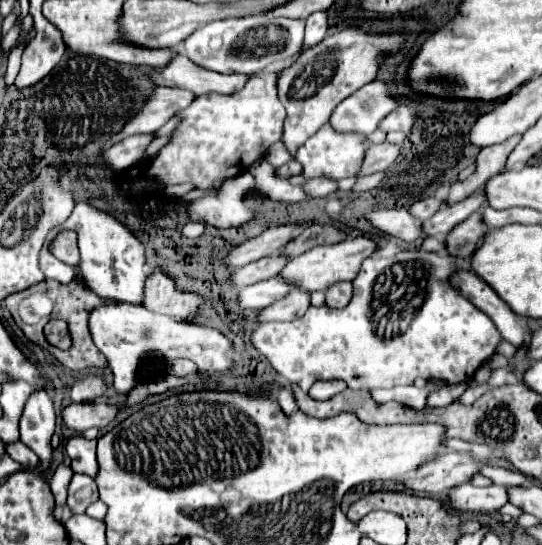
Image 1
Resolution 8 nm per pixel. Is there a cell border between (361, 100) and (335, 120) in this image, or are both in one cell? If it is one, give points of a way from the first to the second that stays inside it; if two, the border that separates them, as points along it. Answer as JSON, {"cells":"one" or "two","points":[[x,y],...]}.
{"cells":"one","points":[[345,104]]}

